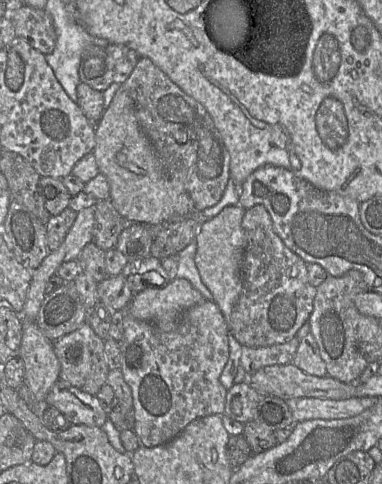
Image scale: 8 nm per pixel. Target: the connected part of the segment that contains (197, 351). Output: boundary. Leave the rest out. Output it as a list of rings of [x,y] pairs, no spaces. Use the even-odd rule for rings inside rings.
[[[202,301],[186,310],[177,328],[163,332],[150,322],[134,318],[127,311],[120,341],[121,372],[132,391],[134,428],[140,446],[152,448],[174,439],[190,422],[210,415],[223,415],[227,389],[220,383],[229,358],[228,324],[214,301]]]

